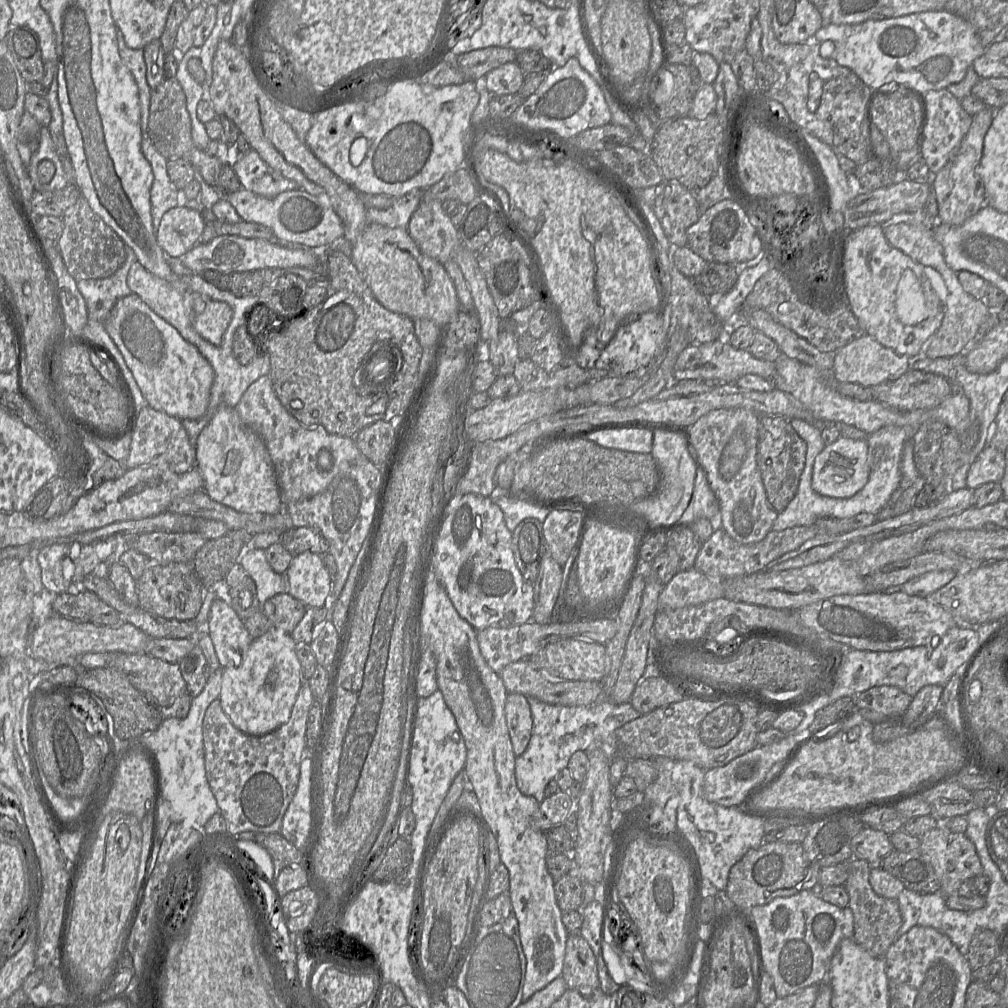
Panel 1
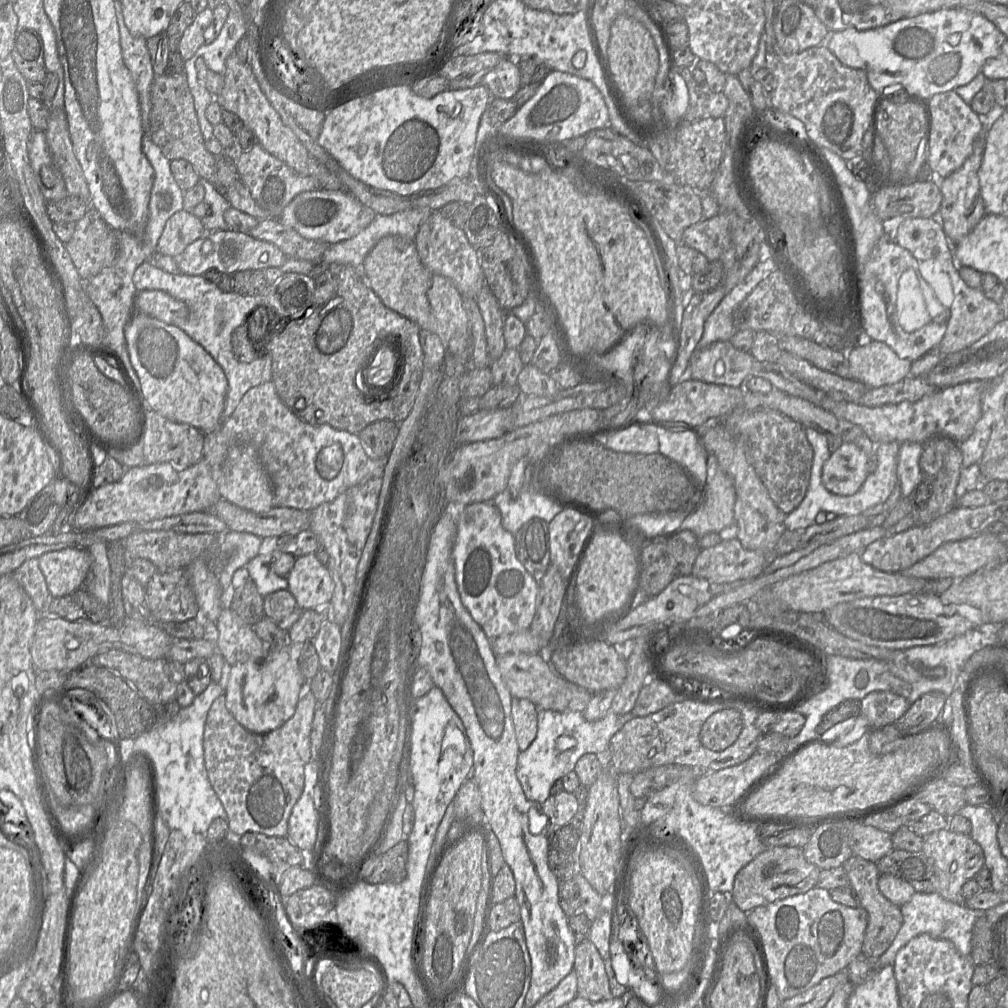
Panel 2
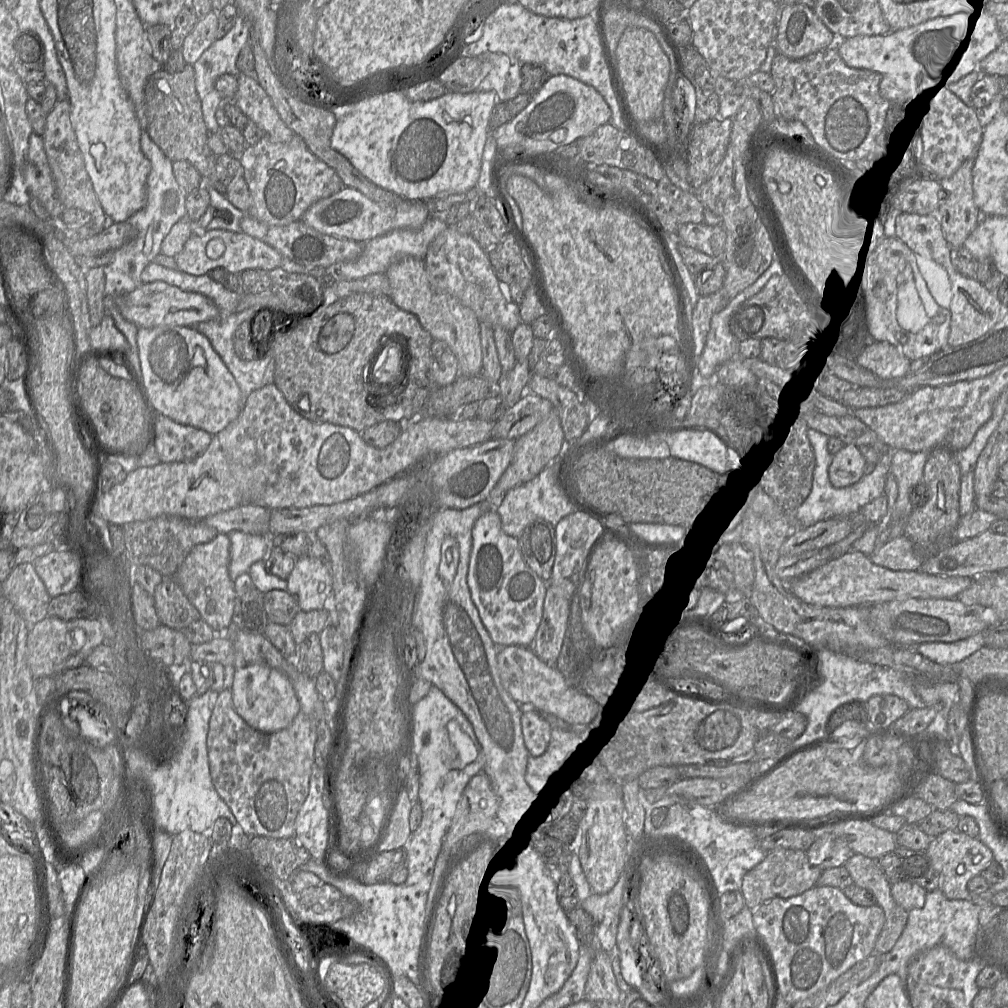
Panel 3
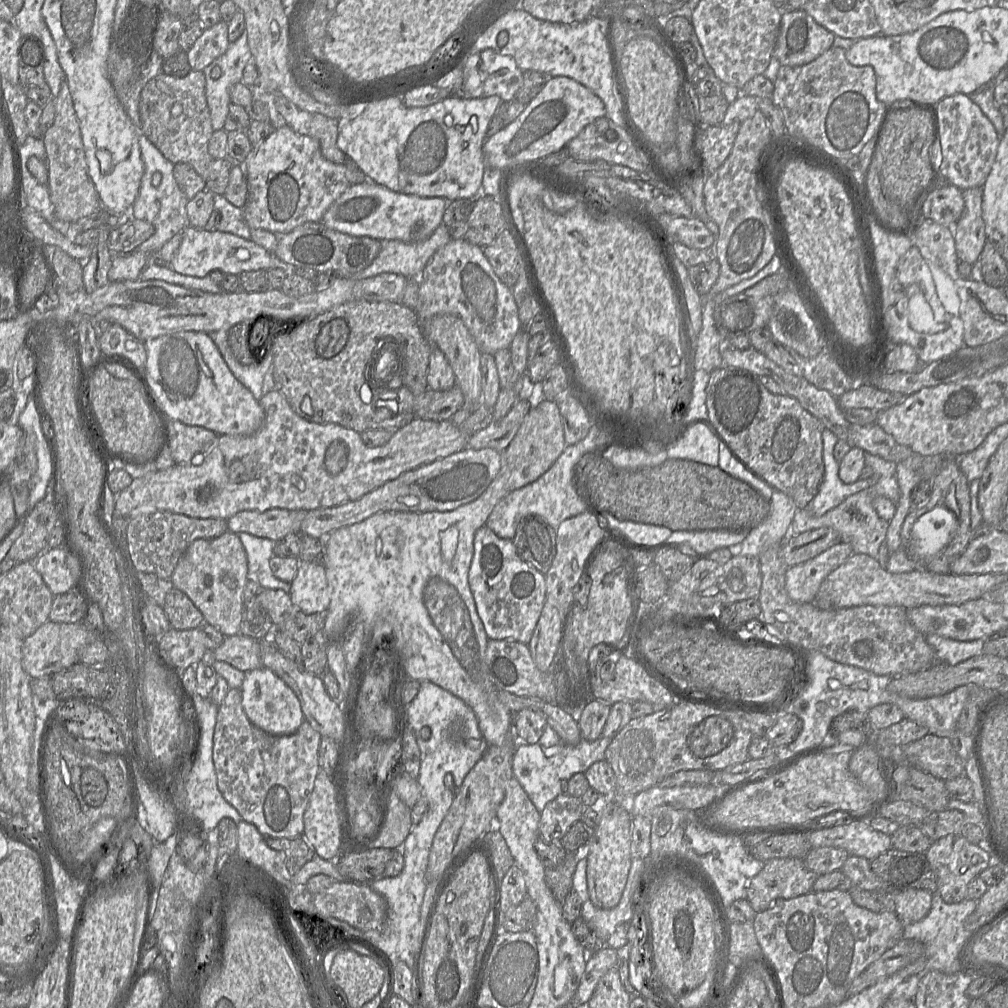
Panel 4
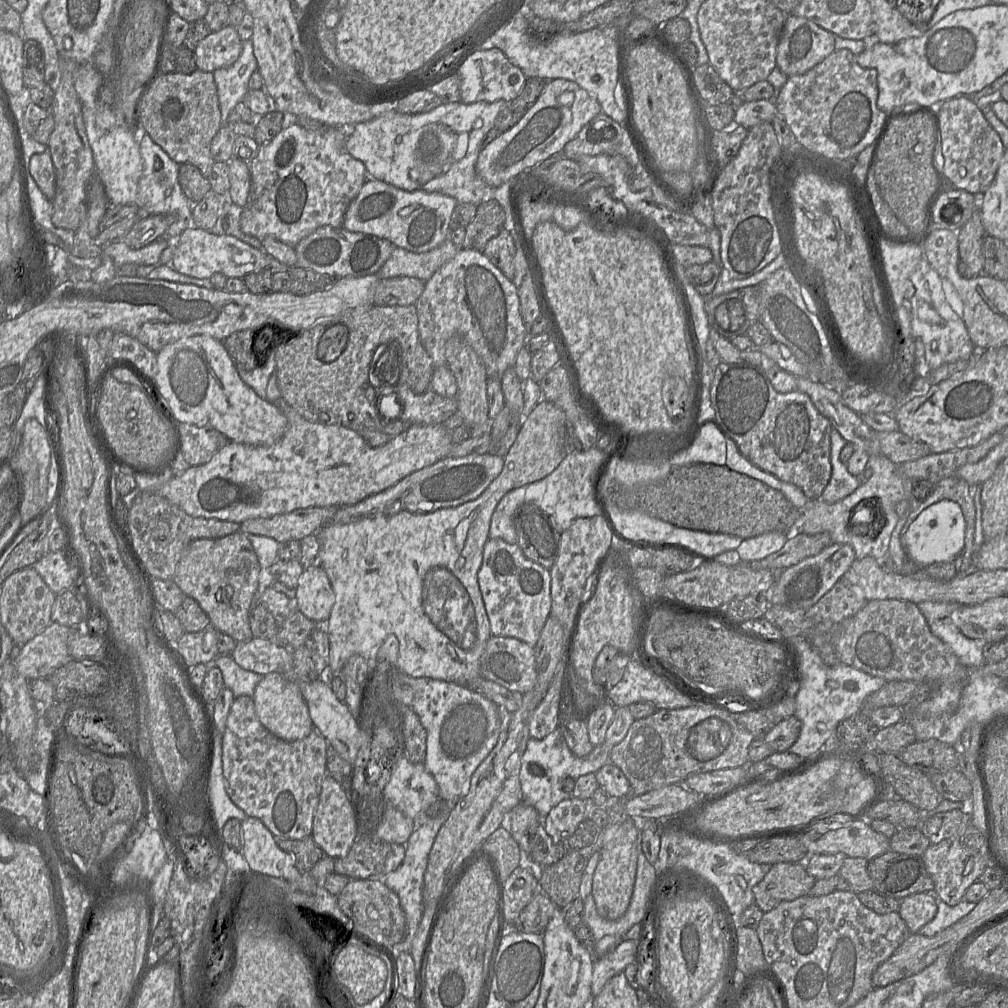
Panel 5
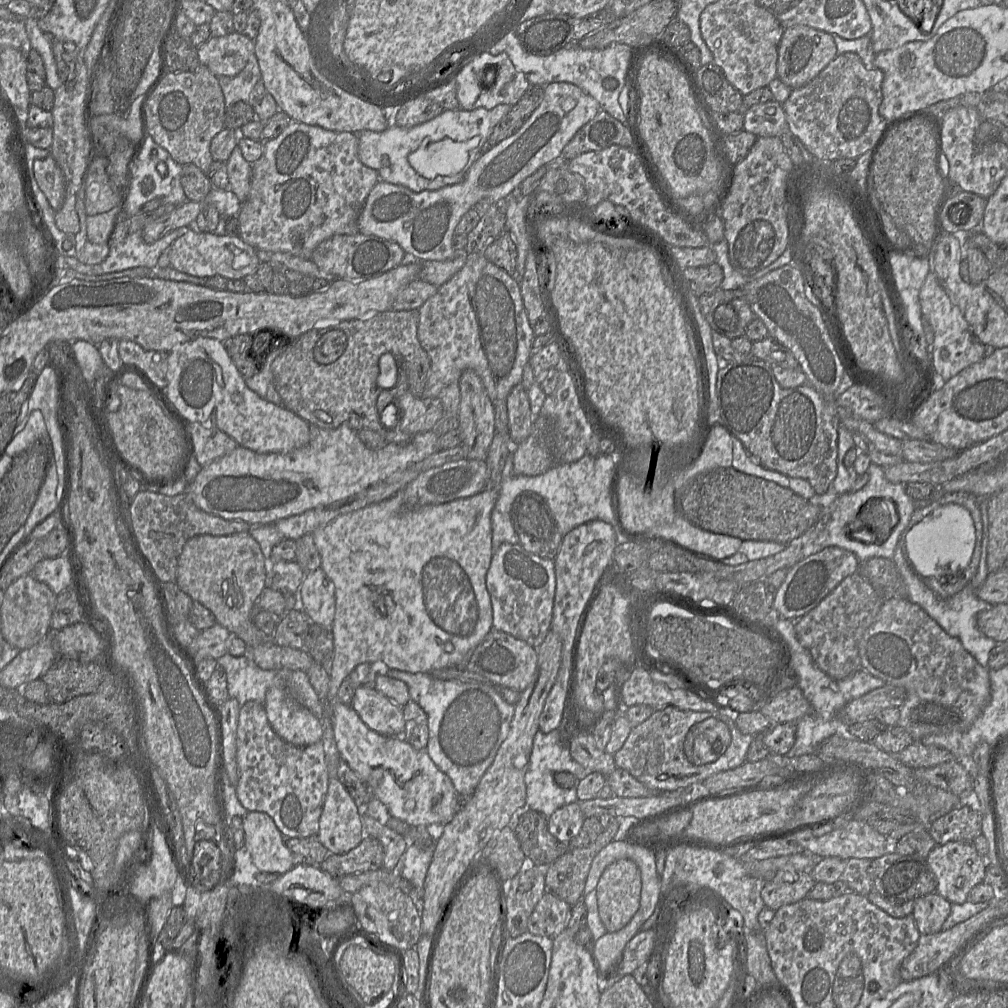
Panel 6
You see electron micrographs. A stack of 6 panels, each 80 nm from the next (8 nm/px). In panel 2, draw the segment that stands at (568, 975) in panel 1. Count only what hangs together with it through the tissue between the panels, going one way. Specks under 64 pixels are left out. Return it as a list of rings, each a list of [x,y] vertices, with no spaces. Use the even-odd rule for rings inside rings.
[[[589,939],[576,944],[573,971],[577,975],[577,996],[592,1002],[614,998],[603,959]]]

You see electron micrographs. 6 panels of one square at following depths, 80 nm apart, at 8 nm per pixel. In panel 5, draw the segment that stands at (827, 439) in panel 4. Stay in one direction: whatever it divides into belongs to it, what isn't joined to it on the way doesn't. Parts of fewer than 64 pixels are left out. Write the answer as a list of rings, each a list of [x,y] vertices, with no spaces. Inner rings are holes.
[[[832,429],[830,433],[831,477],[819,498],[826,503],[842,500],[861,485],[857,477],[850,474],[846,465],[840,460],[840,452],[847,443],[837,430]]]

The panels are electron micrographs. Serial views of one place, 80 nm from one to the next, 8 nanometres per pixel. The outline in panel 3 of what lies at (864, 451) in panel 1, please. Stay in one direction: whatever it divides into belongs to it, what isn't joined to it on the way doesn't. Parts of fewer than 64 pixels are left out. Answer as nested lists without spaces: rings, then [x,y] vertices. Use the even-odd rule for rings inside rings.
[[[848,444],[833,457],[828,469],[829,481],[835,488],[855,484],[864,476],[866,460],[857,446]]]

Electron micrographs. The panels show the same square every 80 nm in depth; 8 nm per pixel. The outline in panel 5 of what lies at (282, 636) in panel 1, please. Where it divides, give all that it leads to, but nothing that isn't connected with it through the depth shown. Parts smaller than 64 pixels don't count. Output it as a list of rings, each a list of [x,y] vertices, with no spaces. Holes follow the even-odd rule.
[[[271,672],[263,675],[252,696],[256,715],[261,724],[274,736],[285,741],[296,741],[307,737],[314,729],[308,707],[298,685],[283,674]]]

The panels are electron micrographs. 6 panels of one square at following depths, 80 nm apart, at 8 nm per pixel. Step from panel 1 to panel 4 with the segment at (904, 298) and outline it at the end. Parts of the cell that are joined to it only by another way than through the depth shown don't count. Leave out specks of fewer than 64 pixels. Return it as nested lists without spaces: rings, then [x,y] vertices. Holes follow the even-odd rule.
[[[916,284],[906,288],[908,295],[908,320],[910,327],[919,333],[937,333],[947,328],[947,323],[938,323],[931,306]]]

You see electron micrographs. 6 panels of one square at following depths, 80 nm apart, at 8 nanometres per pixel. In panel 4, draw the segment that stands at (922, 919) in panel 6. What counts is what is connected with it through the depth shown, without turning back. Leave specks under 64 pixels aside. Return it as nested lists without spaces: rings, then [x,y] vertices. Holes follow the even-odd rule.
[[[911,888],[891,896],[895,913],[904,924],[920,921],[931,907],[932,893],[923,889]]]

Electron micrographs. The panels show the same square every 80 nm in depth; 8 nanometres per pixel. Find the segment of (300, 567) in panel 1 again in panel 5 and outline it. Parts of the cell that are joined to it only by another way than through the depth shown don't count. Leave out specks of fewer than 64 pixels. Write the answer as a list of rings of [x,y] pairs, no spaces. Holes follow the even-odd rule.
[[[321,566],[304,569],[295,593],[296,608],[316,625],[324,625],[335,602],[335,593],[324,569]]]

